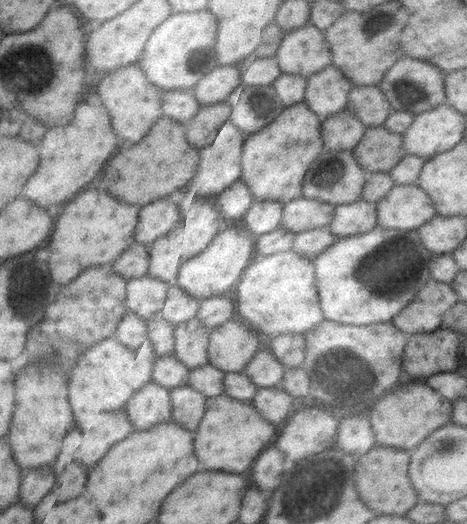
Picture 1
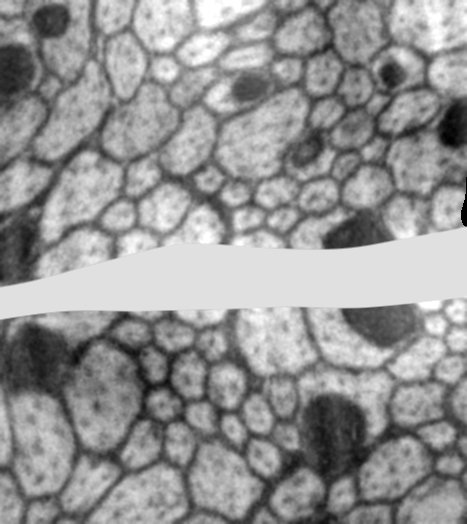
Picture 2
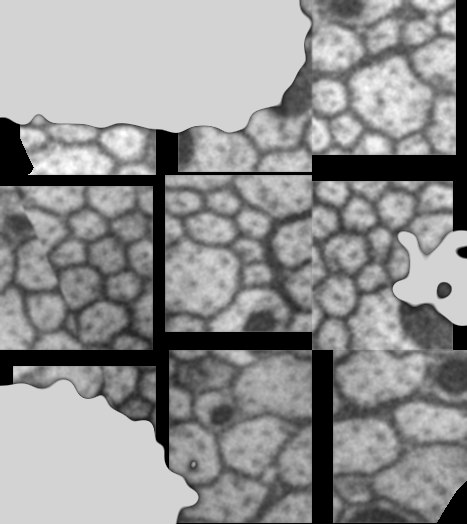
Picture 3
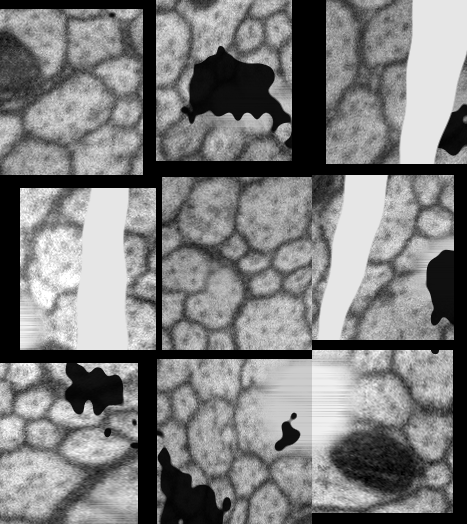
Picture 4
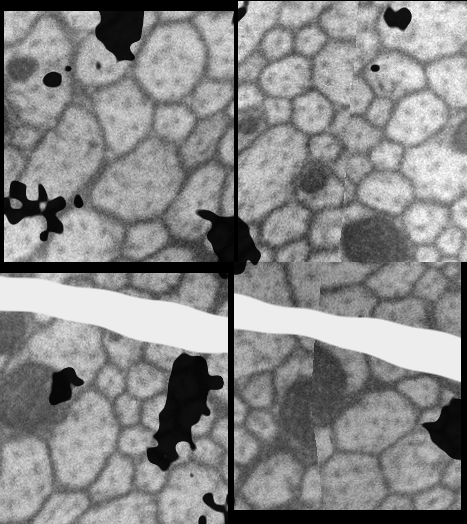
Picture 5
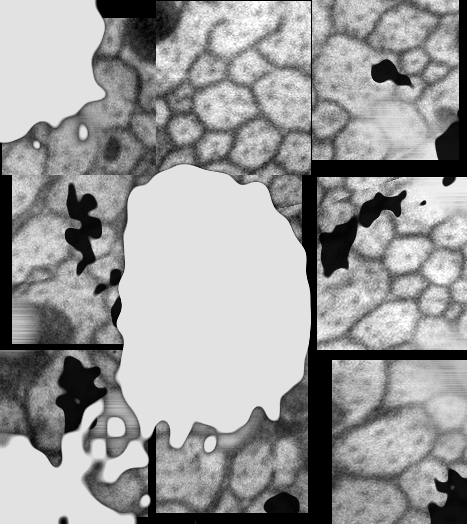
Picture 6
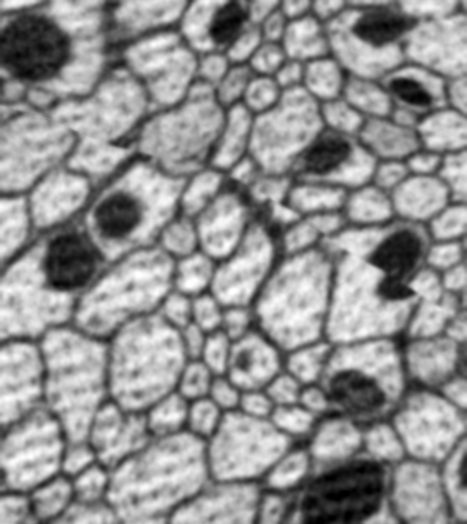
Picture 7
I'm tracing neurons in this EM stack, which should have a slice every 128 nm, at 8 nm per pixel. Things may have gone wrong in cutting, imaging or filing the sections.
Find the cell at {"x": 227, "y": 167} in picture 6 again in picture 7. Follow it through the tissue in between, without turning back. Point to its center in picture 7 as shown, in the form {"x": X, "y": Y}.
{"x": 277, "y": 135}

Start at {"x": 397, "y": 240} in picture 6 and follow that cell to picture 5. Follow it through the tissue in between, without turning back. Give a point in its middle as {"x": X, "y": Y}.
{"x": 425, "y": 220}

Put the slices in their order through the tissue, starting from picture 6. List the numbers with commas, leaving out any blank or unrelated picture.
6, 3, 4, 5, 2, 1, 7

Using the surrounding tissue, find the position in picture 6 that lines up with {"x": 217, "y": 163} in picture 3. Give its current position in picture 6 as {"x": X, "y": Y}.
{"x": 327, "y": 298}

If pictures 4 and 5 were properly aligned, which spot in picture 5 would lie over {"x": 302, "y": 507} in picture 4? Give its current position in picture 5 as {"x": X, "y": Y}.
{"x": 454, "y": 115}

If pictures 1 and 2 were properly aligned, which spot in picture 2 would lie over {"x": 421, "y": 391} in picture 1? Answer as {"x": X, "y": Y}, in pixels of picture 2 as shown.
{"x": 415, "y": 437}

